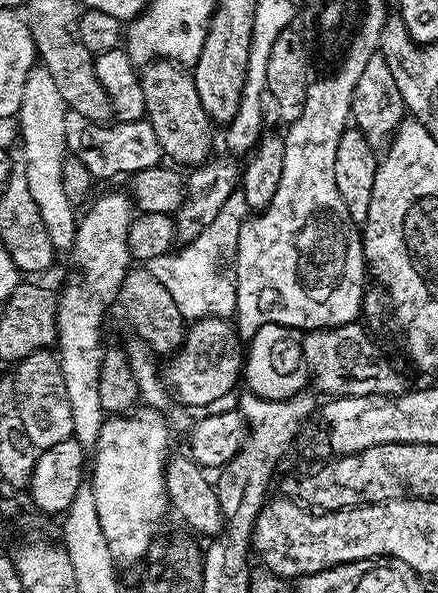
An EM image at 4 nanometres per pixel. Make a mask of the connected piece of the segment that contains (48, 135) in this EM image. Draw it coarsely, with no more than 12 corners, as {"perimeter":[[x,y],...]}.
{"perimeter":[[41,65],[22,89],[30,194],[57,252],[78,215],[62,186],[65,103]]}

